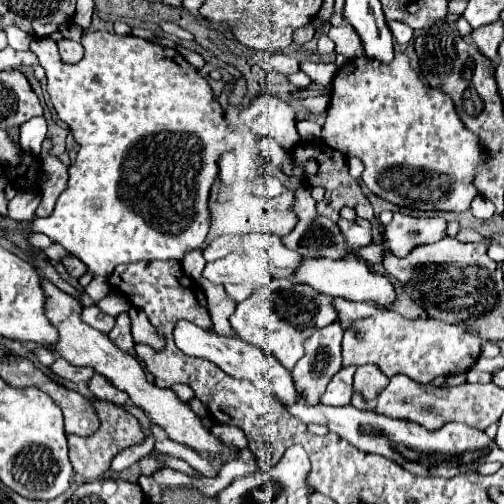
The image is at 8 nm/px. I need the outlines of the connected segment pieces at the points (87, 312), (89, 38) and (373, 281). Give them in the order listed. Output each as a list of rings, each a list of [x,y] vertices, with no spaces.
[[[98,306],[84,308],[84,312],[82,312],[82,320],[84,320],[86,324],[90,324],[92,328],[104,332],[104,334],[108,334],[108,332],[114,328],[114,322],[116,322],[116,318],[104,314]]]
[[[106,30],[84,32],[82,46],[84,46],[84,58],[78,64],[64,64],[60,60],[60,52],[58,52],[58,46],[56,46],[54,40],[44,40],[42,42],[42,38],[32,38],[32,42],[30,42],[30,50],[38,56],[38,64],[46,70],[48,94],[50,94],[52,106],[54,106],[58,118],[68,124],[76,144],[80,146],[78,158],[70,166],[68,188],[60,194],[60,198],[56,202],[56,208],[48,218],[34,218],[34,222],[30,226],[30,232],[46,234],[54,244],[60,244],[70,254],[78,256],[94,276],[104,276],[104,278],[108,274],[112,274],[118,264],[130,264],[130,262],[140,262],[140,260],[146,260],[146,262],[150,262],[150,260],[172,260],[172,258],[182,260],[188,250],[200,248],[204,244],[204,238],[210,230],[208,198],[210,198],[212,184],[216,182],[216,176],[218,176],[218,160],[222,158],[224,152],[232,152],[232,150],[248,150],[252,154],[260,154],[260,148],[258,148],[260,138],[254,136],[246,128],[236,130],[232,124],[228,124],[228,120],[224,118],[224,110],[218,104],[218,100],[214,98],[214,92],[212,92],[210,84],[202,78],[198,68],[194,68],[192,64],[188,64],[182,58],[182,54],[178,50],[142,40],[142,38],[132,36],[132,34],[118,36],[118,34],[106,32]]]
[[[316,258],[316,260],[304,260],[304,264],[296,270],[294,276],[296,282],[312,286],[316,292],[322,292],[326,296],[340,296],[352,302],[374,302],[378,306],[388,306],[396,302],[396,292],[392,282],[372,272],[362,260],[358,258],[346,258],[346,260],[330,260],[330,258]]]

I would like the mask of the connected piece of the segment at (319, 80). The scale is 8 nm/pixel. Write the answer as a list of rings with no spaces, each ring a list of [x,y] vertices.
[[[302,60],[300,62],[300,70],[320,88],[326,88],[332,78],[338,72],[336,64],[324,64],[324,62],[312,62],[312,60]]]

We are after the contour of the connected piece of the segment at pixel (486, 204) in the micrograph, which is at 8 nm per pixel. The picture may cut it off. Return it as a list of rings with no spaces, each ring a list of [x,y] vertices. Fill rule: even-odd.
[[[478,196],[476,200],[472,200],[472,208],[470,210],[480,220],[488,220],[488,218],[492,218],[496,214],[496,206],[490,200],[482,198],[482,196]]]

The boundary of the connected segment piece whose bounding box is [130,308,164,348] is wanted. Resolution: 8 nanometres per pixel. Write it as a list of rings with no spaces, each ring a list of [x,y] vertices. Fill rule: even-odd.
[[[140,308],[130,310],[130,320],[132,320],[132,336],[136,344],[144,342],[144,344],[152,344],[154,348],[164,346],[164,338],[156,336],[156,330],[152,328],[152,324],[148,324],[148,318]]]

